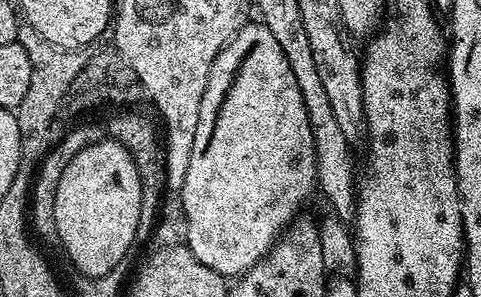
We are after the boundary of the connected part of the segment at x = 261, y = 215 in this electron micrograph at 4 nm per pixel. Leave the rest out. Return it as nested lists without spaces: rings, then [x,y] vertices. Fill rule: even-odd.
[[[249,21],[218,52],[212,62],[210,76],[206,80],[206,92],[202,92],[202,104],[198,108],[198,128],[194,128],[194,148],[190,148],[190,164],[186,168],[186,176],[181,184],[178,197],[184,205],[184,230],[188,233],[186,245],[190,253],[198,256],[206,268],[214,268],[214,272],[225,276],[239,276],[245,274],[258,260],[268,254],[268,250],[275,244],[277,238],[288,229],[293,218],[301,213],[304,201],[317,189],[314,138],[311,135],[310,120],[307,119],[306,104],[303,103],[302,93],[298,83],[282,54],[278,41],[274,40],[270,29],[259,21]]]

